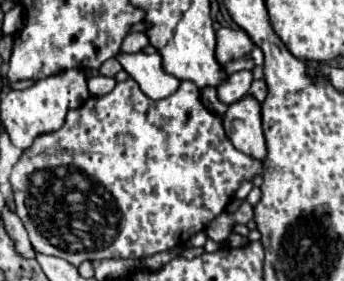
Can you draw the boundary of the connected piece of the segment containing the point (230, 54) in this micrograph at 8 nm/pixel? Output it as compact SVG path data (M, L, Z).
M221 27L217 31L217 51L215 51L215 57L217 57L217 61L221 65L251 53L253 47L255 47L255 43L251 41L251 37L243 29Z

